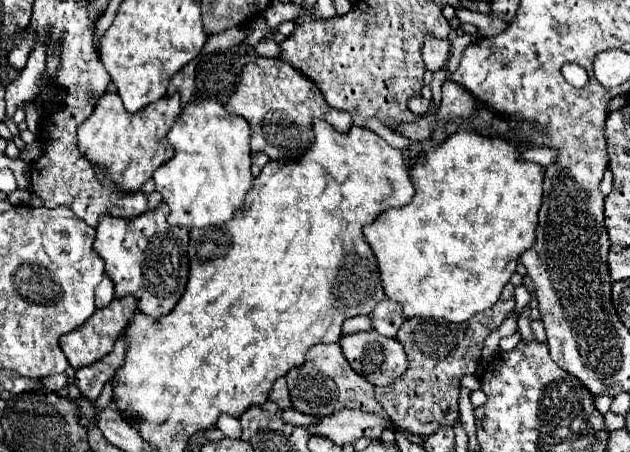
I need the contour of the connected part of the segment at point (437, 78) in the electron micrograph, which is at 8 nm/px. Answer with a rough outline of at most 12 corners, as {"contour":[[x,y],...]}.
{"contour":[[441,69],[433,73],[430,88],[432,102],[439,106],[441,86],[446,73]]}

